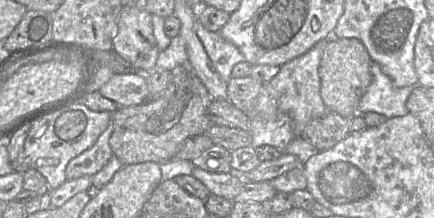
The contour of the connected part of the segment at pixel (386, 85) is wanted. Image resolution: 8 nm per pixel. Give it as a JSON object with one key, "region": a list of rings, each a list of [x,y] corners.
{"region":[[[373,62],[370,71],[372,81],[359,102],[358,114],[375,112],[387,119],[407,115],[406,102],[416,85],[396,87],[379,65]]]}

